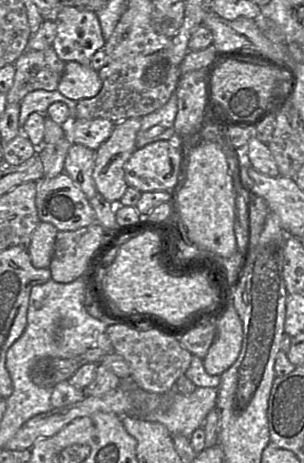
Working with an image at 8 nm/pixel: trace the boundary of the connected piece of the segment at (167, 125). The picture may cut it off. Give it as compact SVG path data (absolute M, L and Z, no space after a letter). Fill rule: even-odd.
M174 93L169 100L159 109L140 118L141 126L136 136L136 148L142 148L147 144L159 140L174 142L176 133L173 128L175 116L177 114L177 96ZM153 126L160 126L164 131L157 136L146 137L145 133Z

